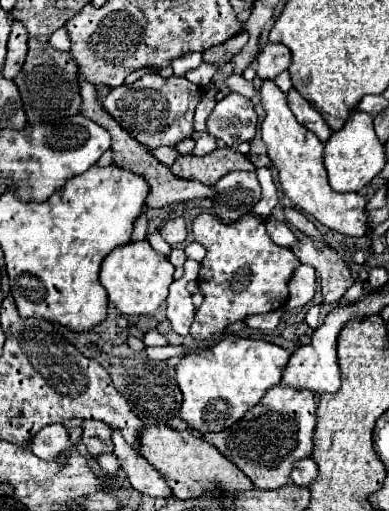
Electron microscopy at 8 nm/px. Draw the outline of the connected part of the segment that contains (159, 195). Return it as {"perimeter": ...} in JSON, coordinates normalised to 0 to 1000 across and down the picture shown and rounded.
{"perimeter":[[[203,141],[203,172],[213,180],[213,211],[208,211],[208,223],[224,227],[229,235],[249,239],[254,247],[265,247],[280,262],[285,262],[285,294],[290,294],[290,321],[316,329],[316,333],[332,333],[332,337],[347,337],[352,344],[368,344],[383,360],[383,380],[378,380],[378,391],[373,391],[373,403],[383,407],[414,407],[414,403],[434,403],[434,399],[450,399],[450,395],[476,395],[476,391],[496,391],[496,387],[548,387],[548,368],[542,364],[522,364],[517,356],[506,352],[465,352],[455,344],[440,341],[434,325],[404,317],[393,309],[393,301],[368,290],[368,282],[357,282],[342,266],[332,266],[332,258],[321,258],[296,235],[290,227],[280,227],[280,219],[260,207],[254,200],[254,188],[249,188],[249,172],[213,157],[208,141]]]}

